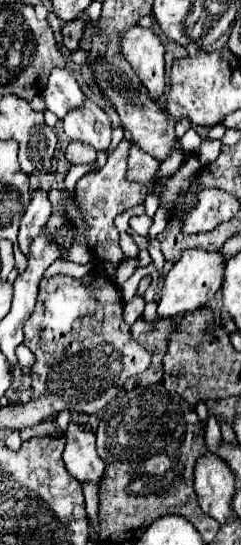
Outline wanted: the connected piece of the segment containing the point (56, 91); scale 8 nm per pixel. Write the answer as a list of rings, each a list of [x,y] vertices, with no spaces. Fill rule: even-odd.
[[[67,69],[51,71],[43,97],[47,101],[47,109],[53,111],[59,119],[63,119],[69,109],[73,109],[85,101],[83,91],[79,89],[75,77]]]

